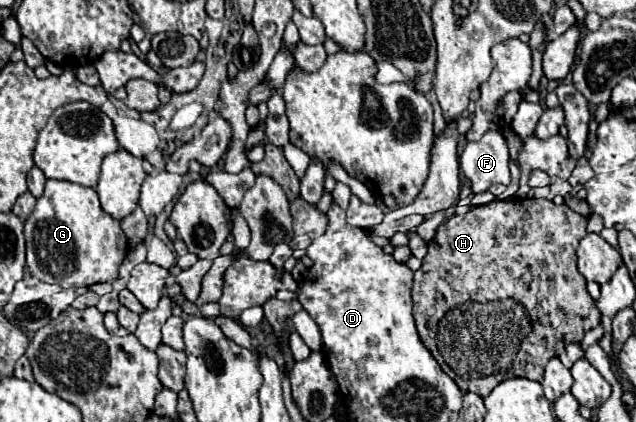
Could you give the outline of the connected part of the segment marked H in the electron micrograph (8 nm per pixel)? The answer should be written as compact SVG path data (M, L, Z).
M494 200L486 206L476 206L474 210L466 212L464 216L454 216L448 222L440 224L436 230L434 240L428 244L428 254L422 260L422 268L414 272L414 286L412 286L412 300L414 300L414 322L420 334L422 344L430 350L430 354L438 360L440 368L458 384L460 390L474 392L478 396L488 396L492 388L496 388L502 380L510 378L528 378L528 380L542 380L542 370L546 362L558 356L556 348L564 348L568 342L580 344L584 334L601 323L601 313L596 308L596 302L586 290L586 278L576 270L576 248L578 240L588 234L586 218L572 212L566 204L554 204L550 200Z

